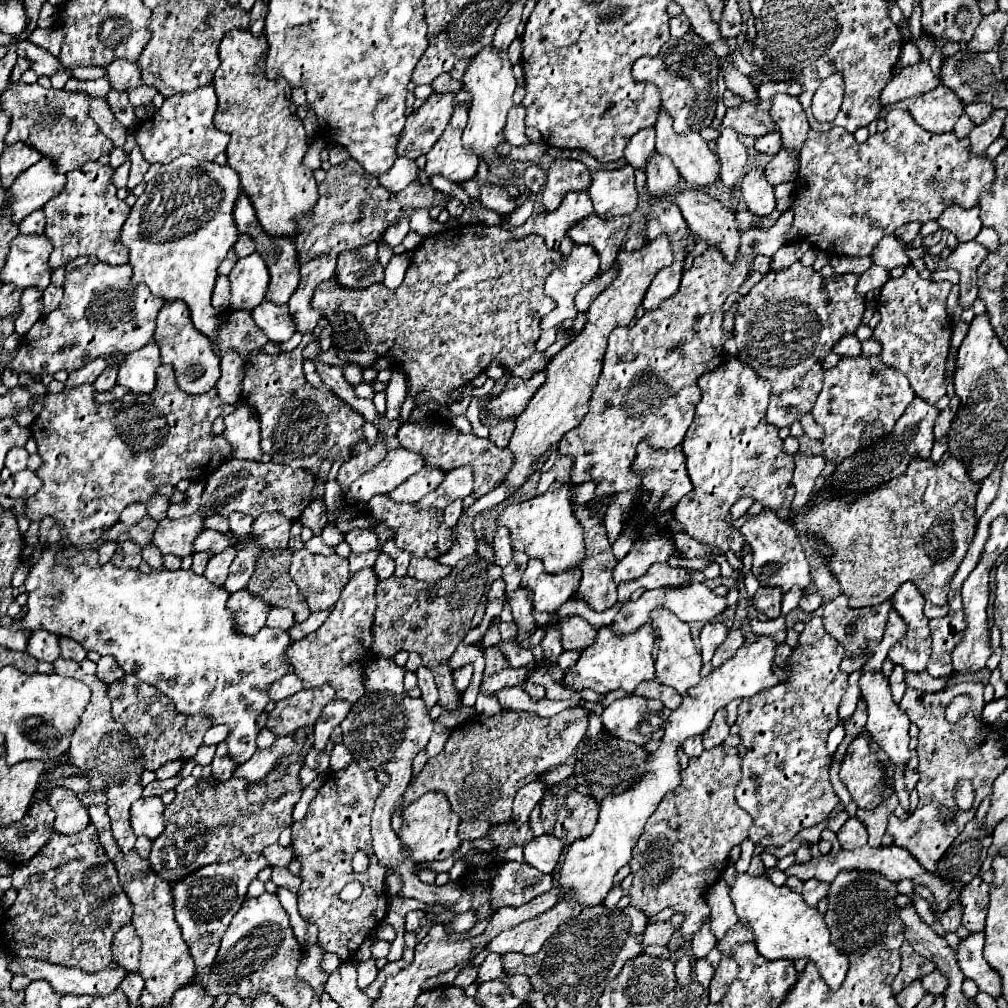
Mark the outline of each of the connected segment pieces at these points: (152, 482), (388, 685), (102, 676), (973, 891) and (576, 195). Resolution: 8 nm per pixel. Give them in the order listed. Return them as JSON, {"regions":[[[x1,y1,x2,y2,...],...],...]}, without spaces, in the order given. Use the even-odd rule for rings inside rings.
{"regions":[[[159,366,157,368,157,386,153,392,149,394,125,394,121,400,115,400,115,402,105,402,105,404,97,404,93,400,93,386,79,386,79,388,73,388,73,390,63,390,59,394,45,394,41,396,43,400,43,410,39,412,39,416,35,418,35,422,31,424,31,436,35,438,37,442,37,454,41,456,43,464,41,468,37,470,37,476,41,478,43,486,39,488,37,494,33,494,29,500,27,500,27,518,29,520,41,520,45,516,51,516,57,520,57,524,67,532,69,536,69,542,73,546,77,544,93,544,97,540,101,540,103,532,109,530,111,526,115,526,119,522,119,516,121,512,125,510,125,506,133,504,133,502,147,502,149,498,153,498,157,494,157,488,167,484,167,482,179,482,183,478,187,480,203,480,207,478,209,470,215,470,219,466,219,462,223,464,231,456,231,446,223,436,213,436,211,434,211,426,215,422,217,416,227,416,235,411,237,404,223,404,223,400,219,398,217,394,217,388,209,390,207,394,201,394,201,396,193,396,193,394,185,394,177,384,175,384,175,376,173,376,173,368,171,366]],[[377,658,365,668,365,688,367,692,387,690,387,692,405,692,403,690,405,668,397,666,393,660]],[[105,656,97,662,97,678,105,684,111,684,115,680,119,680,123,676,123,668,117,664,117,660,113,656]],[[975,876,961,892,959,904,963,908,963,926,969,932,981,932,985,928,989,908,989,884]],[[567,192,567,196,563,198,557,210,541,214,541,216,531,216,519,228,515,228,509,220,503,220,503,228,511,232,515,238,527,236,527,234,543,236,547,248,559,250,563,256,567,256,573,244,573,240,567,240,567,228,579,222,581,218,589,216,591,212,593,208,591,208,591,198,587,192]]]}

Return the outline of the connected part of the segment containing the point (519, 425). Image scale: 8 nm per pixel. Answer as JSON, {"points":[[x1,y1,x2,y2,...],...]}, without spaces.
{"points":[[667,234,659,236,647,248,637,252,619,252,617,264,619,264,619,276,611,282,609,288,605,288,589,306,587,310,587,324,557,356,551,358,551,364,547,366,547,382,537,390,537,394,531,398,527,408,519,418,515,418,515,432,511,436,509,448,515,454,515,464,511,472,507,474,507,480,503,480,505,486,523,484,525,478,531,474,533,462,547,452,553,444,557,444,565,432,575,428,583,420,583,416,589,410,589,396,593,386,599,380,603,356,607,348,607,338,617,326,629,326,629,322,635,318,637,308,643,302,643,296,655,278,655,274,673,262,673,250]]}

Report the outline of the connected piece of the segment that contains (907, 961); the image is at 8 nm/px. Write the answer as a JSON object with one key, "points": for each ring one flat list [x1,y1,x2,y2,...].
{"points":[[903,944,901,946,901,972,893,980,893,992,899,994,899,990,903,990,909,982,923,978,933,970,935,970,935,964,931,964,931,960,919,956,911,946]]}

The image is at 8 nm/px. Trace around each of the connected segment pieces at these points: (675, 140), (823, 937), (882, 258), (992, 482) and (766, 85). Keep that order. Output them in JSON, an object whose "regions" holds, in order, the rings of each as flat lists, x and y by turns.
{"regions":[[[663,108,659,110,657,122,655,122,655,130,657,130,657,150,673,160,673,164,679,170,679,174,689,182,689,186,693,186,693,188,705,188,705,186,709,186,709,184,713,184,713,182,719,180,719,158,709,150,707,142,701,138,699,132,677,134,673,130,671,116]],[[735,876,737,880,729,888,729,894,737,908,739,920,745,920,747,926,755,932,759,954,767,960,809,958,819,968,819,974,823,976,827,986,831,990,839,990,849,970,849,958,831,944,831,934,823,920,823,914,819,914,817,908,809,908,803,902,803,896,793,892,789,886,773,886,767,876]],[[885,236,871,252,871,260,873,264,889,268,889,270,897,266,909,266,909,258,905,256,905,246,899,244,895,236]],[[995,468,987,480,981,482,981,492,977,494,977,504,975,504,975,516,979,518,987,506,995,500,995,494,997,494,997,486,999,486,999,476,1001,476,1001,468]],[[769,80,769,82,761,82,757,90,759,90,759,98,761,100,769,100,775,94,791,94,791,96,797,96,801,88,795,82,775,82,775,80]]]}

